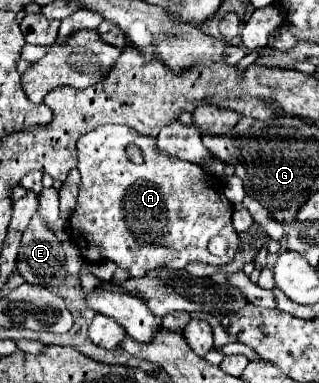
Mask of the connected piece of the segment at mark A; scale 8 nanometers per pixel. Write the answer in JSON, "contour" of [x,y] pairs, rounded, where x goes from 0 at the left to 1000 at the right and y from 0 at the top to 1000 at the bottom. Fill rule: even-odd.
{"contour":[[[320,326],[245,363],[245,446],[257,457],[245,535],[213,572],[226,634],[251,650],[276,687],[351,681],[376,702],[401,702],[408,723],[451,723],[470,702],[533,697],[571,702],[596,681],[639,681],[652,692],[708,692],[746,661],[752,619],[727,593],[727,530],[702,509],[696,473],[646,457],[627,431],[508,405],[483,389],[483,358],[433,352],[395,326]],[[420,379],[445,394],[451,426],[420,431],[395,389]],[[671,614],[715,624],[702,671],[652,661],[652,629]]]}

